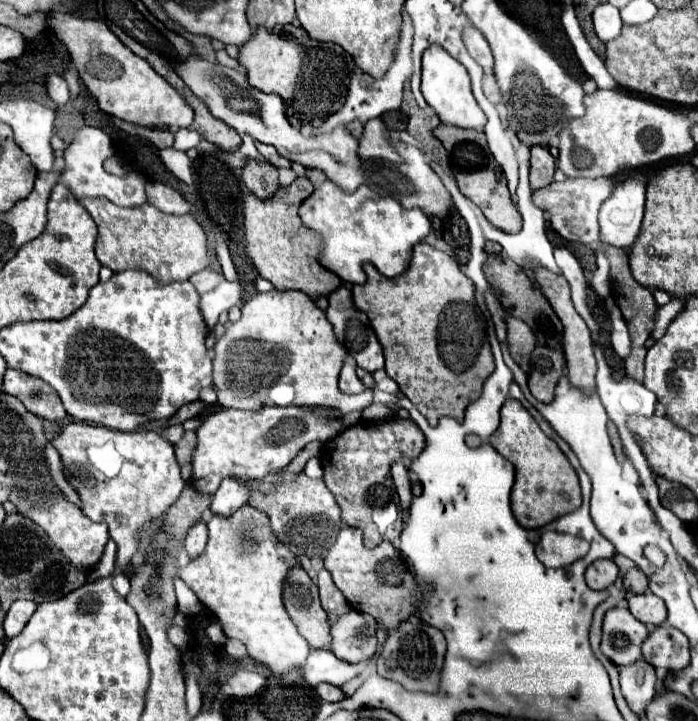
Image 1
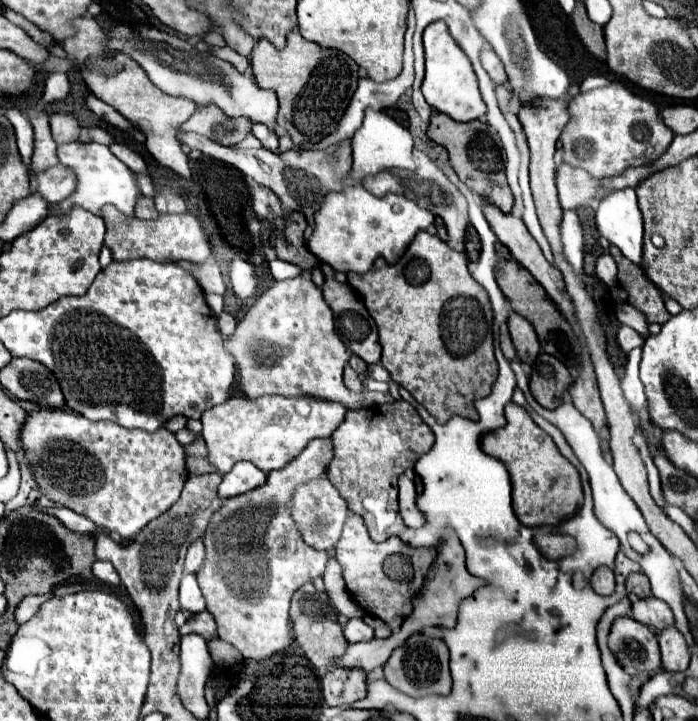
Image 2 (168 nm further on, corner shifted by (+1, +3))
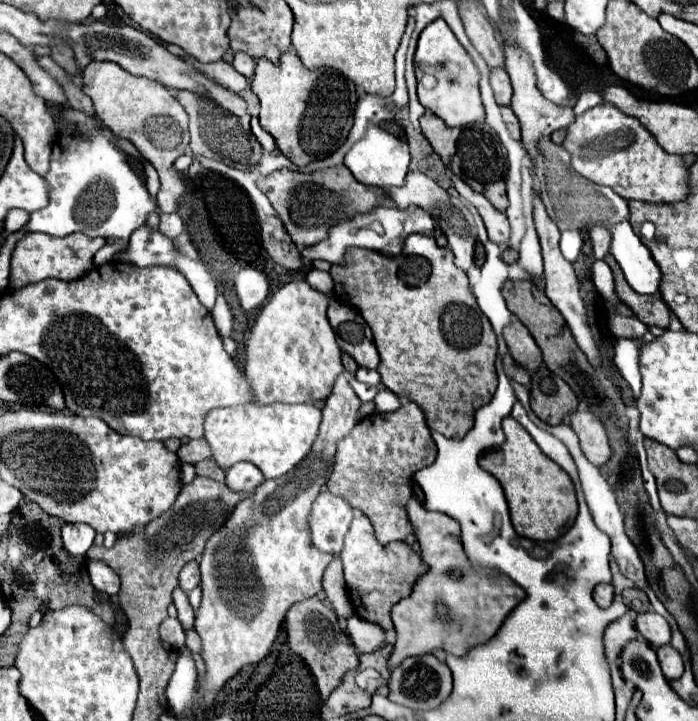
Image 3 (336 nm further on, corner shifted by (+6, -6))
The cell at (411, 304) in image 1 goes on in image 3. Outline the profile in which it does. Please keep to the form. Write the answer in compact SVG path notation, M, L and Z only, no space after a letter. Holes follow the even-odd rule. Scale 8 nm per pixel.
M410 235L398 257L384 257L366 249L350 249L344 257L346 265L332 265L330 275L334 279L334 295L354 305L368 327L374 333L374 343L380 353L378 373L382 383L396 393L414 401L426 415L428 427L446 437L464 437L474 423L474 411L486 405L498 385L494 359L496 359L496 335L490 321L478 311L476 297L468 287L468 277L454 265L450 249L436 245L434 237Z

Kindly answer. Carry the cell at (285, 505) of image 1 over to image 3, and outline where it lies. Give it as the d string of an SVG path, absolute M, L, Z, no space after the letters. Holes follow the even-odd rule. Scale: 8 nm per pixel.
M322 491L310 511L310 535L316 549L322 553L338 555L342 551L342 539L354 519L354 509L344 503L344 499Z

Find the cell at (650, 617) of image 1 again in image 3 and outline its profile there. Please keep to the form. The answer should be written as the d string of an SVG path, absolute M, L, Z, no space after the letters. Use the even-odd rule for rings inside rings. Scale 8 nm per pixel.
M646 611L646 613L640 613L636 617L636 629L638 633L656 649L660 645L666 645L670 643L670 625L668 621L654 613L654 611Z

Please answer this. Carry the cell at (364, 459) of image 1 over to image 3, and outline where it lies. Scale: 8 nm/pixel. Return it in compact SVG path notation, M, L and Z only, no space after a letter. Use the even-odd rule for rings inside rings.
M404 403L392 413L372 413L362 419L344 439L338 441L336 463L328 479L328 489L350 507L360 509L374 527L382 545L404 541L412 533L406 517L406 501L412 495L412 475L436 459L436 445L430 437L424 413L416 403Z

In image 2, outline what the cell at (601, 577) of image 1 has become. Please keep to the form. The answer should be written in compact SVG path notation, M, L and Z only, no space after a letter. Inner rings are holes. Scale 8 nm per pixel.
M601 566L593 572L591 576L591 586L597 594L601 596L609 596L615 590L615 578L613 578L613 570L607 566Z

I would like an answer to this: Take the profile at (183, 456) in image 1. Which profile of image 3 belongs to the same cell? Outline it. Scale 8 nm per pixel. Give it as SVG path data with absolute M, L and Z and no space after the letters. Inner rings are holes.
M204 459L204 461L196 463L194 467L196 467L196 475L200 475L200 477L212 477L216 481L224 481L226 473L220 467L216 467L216 463L212 463L210 459Z

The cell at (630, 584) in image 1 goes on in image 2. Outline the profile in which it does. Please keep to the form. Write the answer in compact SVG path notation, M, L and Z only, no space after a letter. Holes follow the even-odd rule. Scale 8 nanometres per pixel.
M629 574L629 578L627 578L627 592L637 594L639 598L651 596L649 578L645 574Z

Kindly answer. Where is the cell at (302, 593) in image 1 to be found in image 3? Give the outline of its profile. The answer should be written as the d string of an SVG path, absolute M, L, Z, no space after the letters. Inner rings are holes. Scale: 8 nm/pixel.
M310 597L300 603L294 603L288 609L286 633L288 633L290 651L300 655L308 663L312 675L316 677L316 685L318 685L322 699L326 699L330 695L330 691L340 683L340 679L346 671L358 667L358 655L356 655L350 639L346 639L346 635L340 631L332 609L328 609L318 597Z

